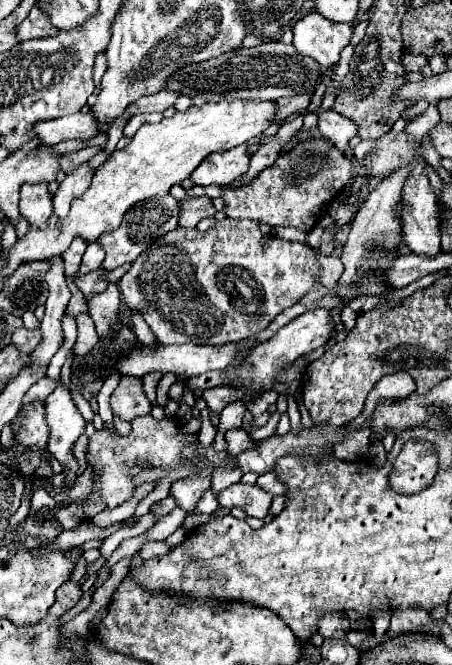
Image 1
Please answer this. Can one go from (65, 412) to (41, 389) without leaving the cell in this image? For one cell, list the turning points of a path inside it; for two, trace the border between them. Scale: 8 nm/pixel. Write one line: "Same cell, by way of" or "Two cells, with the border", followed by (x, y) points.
Two cells, with the border (45, 402), (46, 399), (56, 390), (57, 386), (63, 385)

